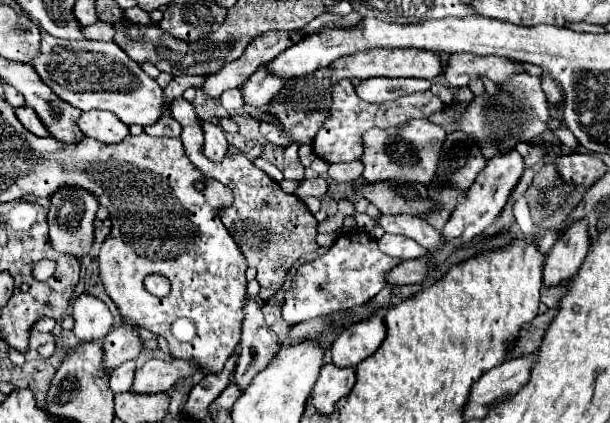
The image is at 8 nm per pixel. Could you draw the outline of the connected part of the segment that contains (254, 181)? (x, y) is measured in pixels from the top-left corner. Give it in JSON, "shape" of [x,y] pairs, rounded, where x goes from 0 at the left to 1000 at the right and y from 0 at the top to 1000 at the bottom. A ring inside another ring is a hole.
{"shape":[[[292,229],[282,253],[279,272],[298,296],[298,338],[305,352],[305,371],[311,385],[331,409],[334,423],[354,423],[364,437],[370,437],[384,475],[374,489],[361,494],[361,518],[390,574],[393,593],[403,603],[407,631],[416,631],[423,641],[420,664],[426,669],[426,707],[436,716],[449,693],[459,688],[459,678],[469,664],[469,650],[475,631],[498,603],[521,593],[525,579],[518,574],[518,532],[521,522],[505,499],[495,470],[485,461],[466,456],[462,442],[446,428],[433,404],[420,400],[410,376],[403,376],[393,362],[375,362],[366,381],[344,381],[334,366],[334,310],[325,291],[325,277],[318,267],[318,253],[311,239]]]}

